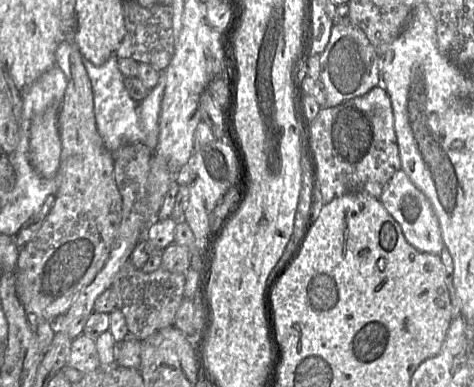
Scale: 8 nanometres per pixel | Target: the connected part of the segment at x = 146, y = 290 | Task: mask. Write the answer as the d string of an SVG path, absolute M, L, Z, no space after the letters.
M129 258L112 284L117 294L117 308L126 319L129 336L144 341L157 331L174 326L177 310L184 299L185 280L185 273L172 273L161 267L154 272L144 273Z

